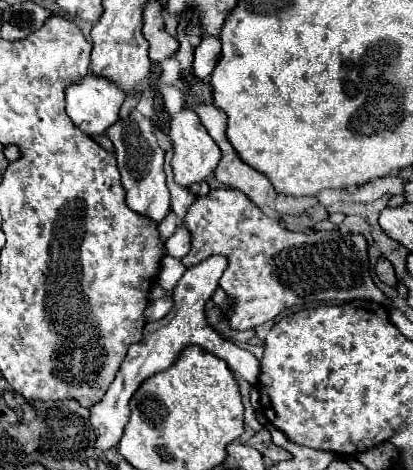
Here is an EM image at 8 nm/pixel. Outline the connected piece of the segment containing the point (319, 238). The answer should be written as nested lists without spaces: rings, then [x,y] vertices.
[[[229,188],[211,190],[209,196],[197,196],[183,224],[193,236],[191,252],[181,260],[185,266],[199,264],[211,254],[225,254],[229,258],[219,286],[235,302],[227,318],[237,330],[265,324],[285,308],[297,304],[369,300],[393,308],[391,298],[371,278],[367,240],[363,234],[347,230],[291,232],[277,218],[261,212],[243,192]]]

